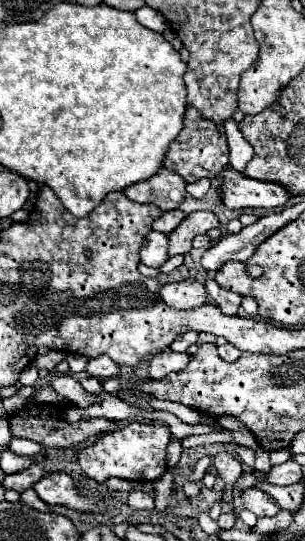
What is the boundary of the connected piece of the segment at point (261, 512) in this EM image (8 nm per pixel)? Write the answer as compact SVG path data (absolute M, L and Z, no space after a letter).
M249 488L249 490L245 490L243 494L241 494L241 500L243 500L243 504L245 504L245 508L247 510L251 510L255 516L259 516L259 518L263 518L263 516L275 516L281 508L279 508L279 504L271 498L271 496L267 496L265 492L261 492L259 488Z

